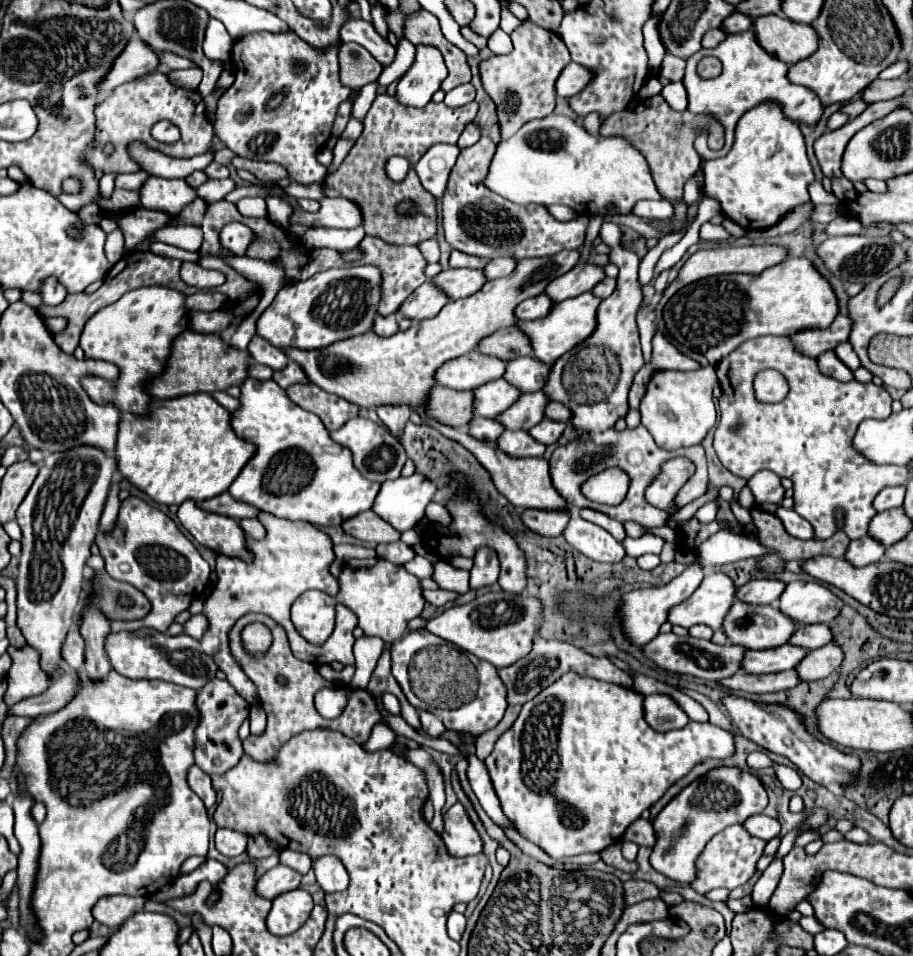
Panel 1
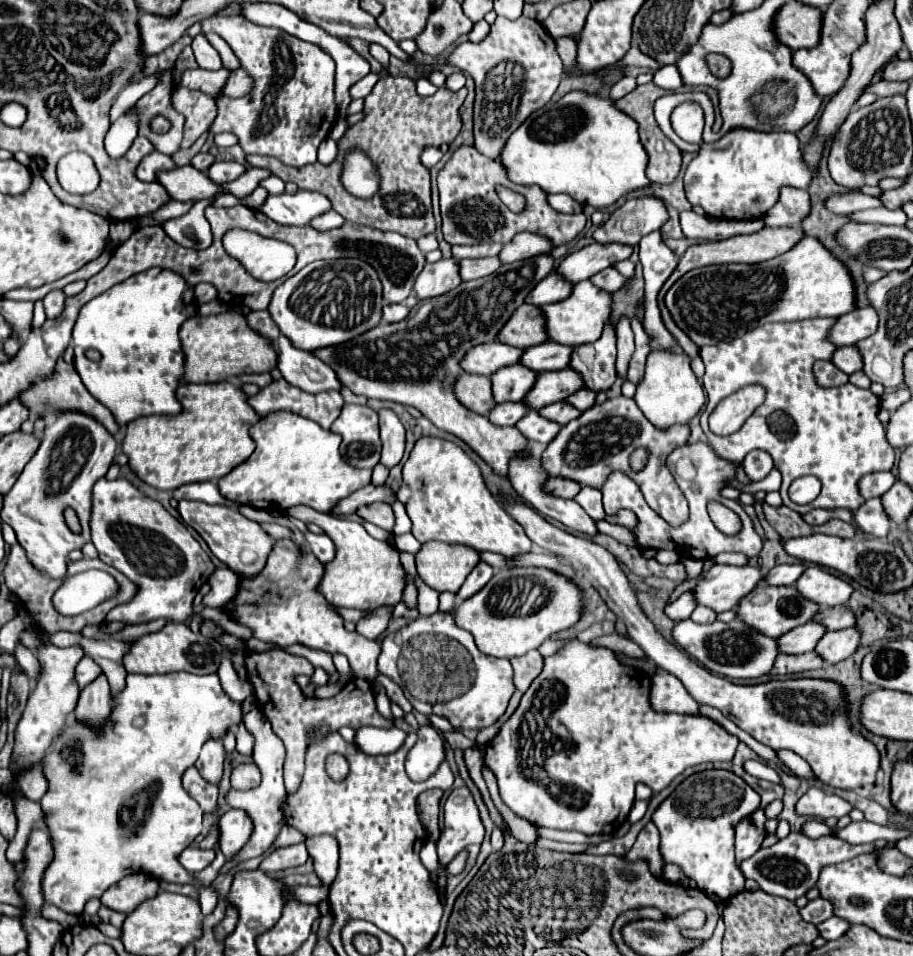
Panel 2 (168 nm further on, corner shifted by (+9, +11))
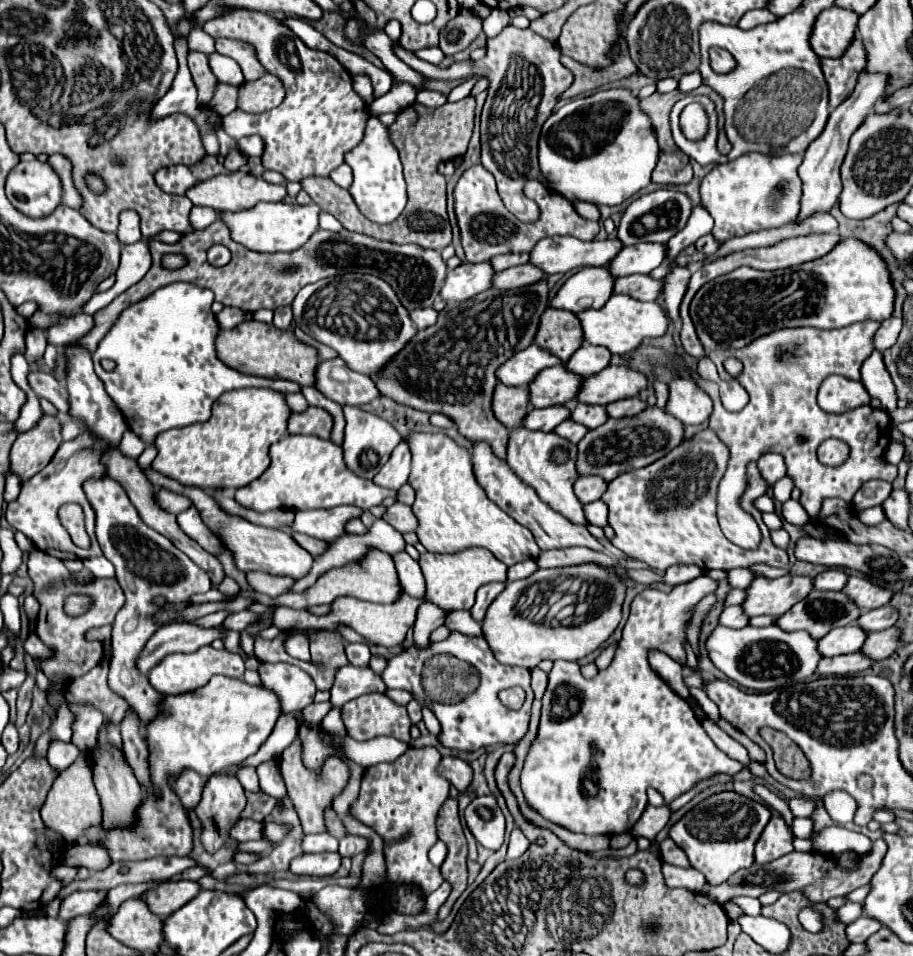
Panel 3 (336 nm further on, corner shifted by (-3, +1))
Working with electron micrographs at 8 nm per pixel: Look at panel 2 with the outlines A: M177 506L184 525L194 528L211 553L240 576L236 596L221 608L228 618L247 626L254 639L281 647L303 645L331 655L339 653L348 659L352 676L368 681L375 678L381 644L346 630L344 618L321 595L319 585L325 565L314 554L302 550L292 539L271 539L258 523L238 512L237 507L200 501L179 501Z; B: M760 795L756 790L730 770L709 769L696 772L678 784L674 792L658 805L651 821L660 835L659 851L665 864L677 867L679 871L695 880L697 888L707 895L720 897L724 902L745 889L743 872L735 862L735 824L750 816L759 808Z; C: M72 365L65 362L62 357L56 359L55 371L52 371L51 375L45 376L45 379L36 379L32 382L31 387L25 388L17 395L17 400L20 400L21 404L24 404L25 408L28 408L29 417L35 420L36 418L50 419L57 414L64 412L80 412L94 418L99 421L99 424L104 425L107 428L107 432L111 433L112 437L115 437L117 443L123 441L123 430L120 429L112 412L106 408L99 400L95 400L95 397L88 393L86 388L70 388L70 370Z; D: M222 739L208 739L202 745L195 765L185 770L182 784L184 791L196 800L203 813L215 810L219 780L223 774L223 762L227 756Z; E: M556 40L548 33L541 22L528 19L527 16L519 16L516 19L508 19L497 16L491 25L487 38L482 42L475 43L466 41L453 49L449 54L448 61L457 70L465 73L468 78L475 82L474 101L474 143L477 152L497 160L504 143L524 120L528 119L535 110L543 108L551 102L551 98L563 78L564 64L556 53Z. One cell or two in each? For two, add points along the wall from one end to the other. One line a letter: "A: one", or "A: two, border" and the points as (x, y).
A: two, border (274, 540), (263, 567), (255, 574), (240, 576)
B: one
C: one
D: two, border (195, 765), (197, 771), (205, 779), (216, 785)
E: one

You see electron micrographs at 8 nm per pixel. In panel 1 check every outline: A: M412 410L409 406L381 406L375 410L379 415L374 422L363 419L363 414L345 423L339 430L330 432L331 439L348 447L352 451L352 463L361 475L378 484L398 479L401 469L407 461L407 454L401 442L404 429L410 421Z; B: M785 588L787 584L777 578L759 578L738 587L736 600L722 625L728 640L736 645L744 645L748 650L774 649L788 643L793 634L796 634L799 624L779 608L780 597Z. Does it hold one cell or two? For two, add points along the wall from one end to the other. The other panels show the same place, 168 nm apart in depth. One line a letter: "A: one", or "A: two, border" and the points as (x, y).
A: two, border (376, 420), (395, 438), (400, 440)
B: two, border (736, 600), (742, 599), (745, 602), (760, 605), (778, 605)

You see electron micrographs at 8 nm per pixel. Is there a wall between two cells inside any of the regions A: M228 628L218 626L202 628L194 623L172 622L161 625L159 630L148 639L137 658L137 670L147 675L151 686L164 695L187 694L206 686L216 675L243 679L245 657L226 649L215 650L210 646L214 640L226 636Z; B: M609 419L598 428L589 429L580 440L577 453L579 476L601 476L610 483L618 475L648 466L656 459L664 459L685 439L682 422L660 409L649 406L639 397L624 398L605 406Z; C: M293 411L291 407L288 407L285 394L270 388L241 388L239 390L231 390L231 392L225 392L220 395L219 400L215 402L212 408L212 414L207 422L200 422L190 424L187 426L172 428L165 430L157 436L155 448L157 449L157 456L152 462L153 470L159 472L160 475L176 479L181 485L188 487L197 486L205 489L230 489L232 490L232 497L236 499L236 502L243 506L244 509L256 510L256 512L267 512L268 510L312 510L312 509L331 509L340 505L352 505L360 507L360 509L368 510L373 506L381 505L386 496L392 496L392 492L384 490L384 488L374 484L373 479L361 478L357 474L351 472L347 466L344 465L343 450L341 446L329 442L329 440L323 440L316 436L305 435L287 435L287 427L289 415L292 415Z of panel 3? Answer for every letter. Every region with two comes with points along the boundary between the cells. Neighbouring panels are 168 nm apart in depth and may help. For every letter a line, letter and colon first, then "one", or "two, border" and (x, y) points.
A: two, border (209, 645), (201, 645), (194, 651), (168, 653), (147, 674)
B: two, border (649, 406), (630, 416), (609, 418)
C: two, border (286, 435), (269, 448), (270, 463), (265, 471), (246, 485), (232, 490)

